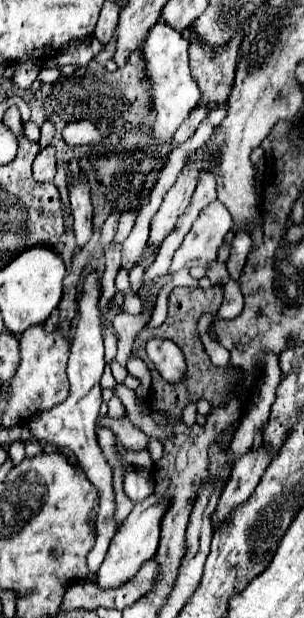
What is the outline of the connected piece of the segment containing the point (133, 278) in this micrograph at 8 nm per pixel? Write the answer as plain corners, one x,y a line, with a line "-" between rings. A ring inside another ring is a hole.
134,265
134,269
129,272
129,280
131,284
130,291
133,294
138,295
139,289
142,285
142,279
144,276
145,270
140,267
140,265

